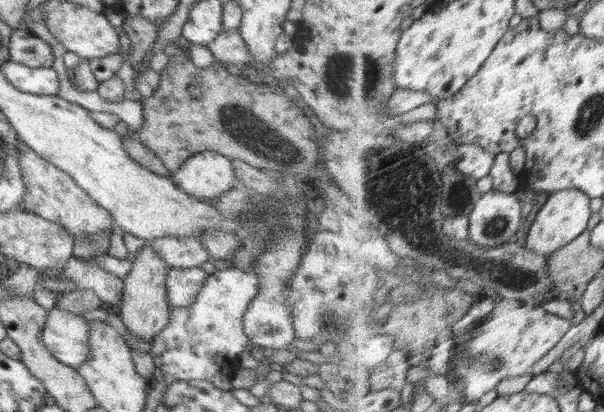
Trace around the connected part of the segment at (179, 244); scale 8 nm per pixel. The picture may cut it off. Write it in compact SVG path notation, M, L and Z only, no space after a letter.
M161 237L149 247L169 268L201 268L203 263L211 261L196 237Z

